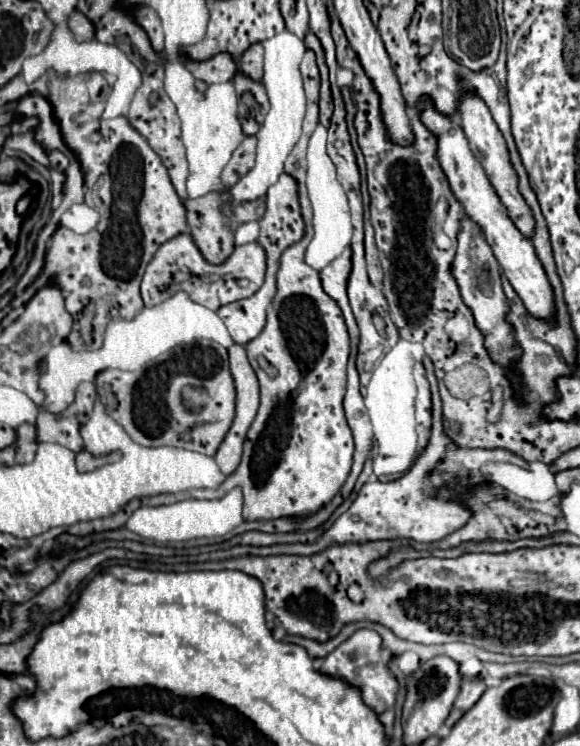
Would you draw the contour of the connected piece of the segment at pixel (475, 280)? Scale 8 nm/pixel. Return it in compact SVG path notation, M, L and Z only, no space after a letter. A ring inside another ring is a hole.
M467 218L461 220L459 248L453 262L453 274L463 294L463 302L473 310L475 324L479 326L479 330L483 330L487 338L487 350L491 358L495 362L503 362L505 366L511 366L511 358L515 358L515 350L511 350L511 324L505 320L507 298L503 298L501 270L491 250L487 250L487 242L483 242L483 234L479 234L479 226L475 226L475 222L467 222Z

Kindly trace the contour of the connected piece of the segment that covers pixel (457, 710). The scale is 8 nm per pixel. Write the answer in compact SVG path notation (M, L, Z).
M471 678L469 682L465 682L461 686L461 692L459 692L459 696L457 696L457 700L453 704L453 710L451 710L451 714L449 714L445 724L451 728L481 698L483 692L485 692L485 684L483 684L481 678Z

